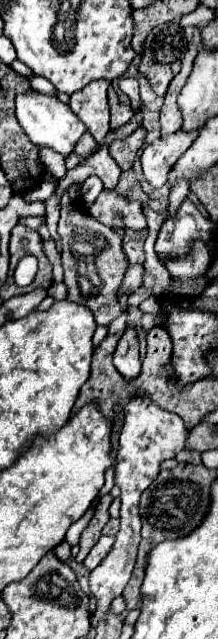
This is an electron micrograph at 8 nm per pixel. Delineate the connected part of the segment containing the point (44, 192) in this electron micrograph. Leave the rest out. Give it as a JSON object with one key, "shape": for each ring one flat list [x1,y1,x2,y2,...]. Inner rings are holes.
{"shape":[[42,181,42,183,38,183,34,189,22,193,22,197,28,199,28,201,46,201,46,199,52,195,52,191,54,191,54,185]]}

